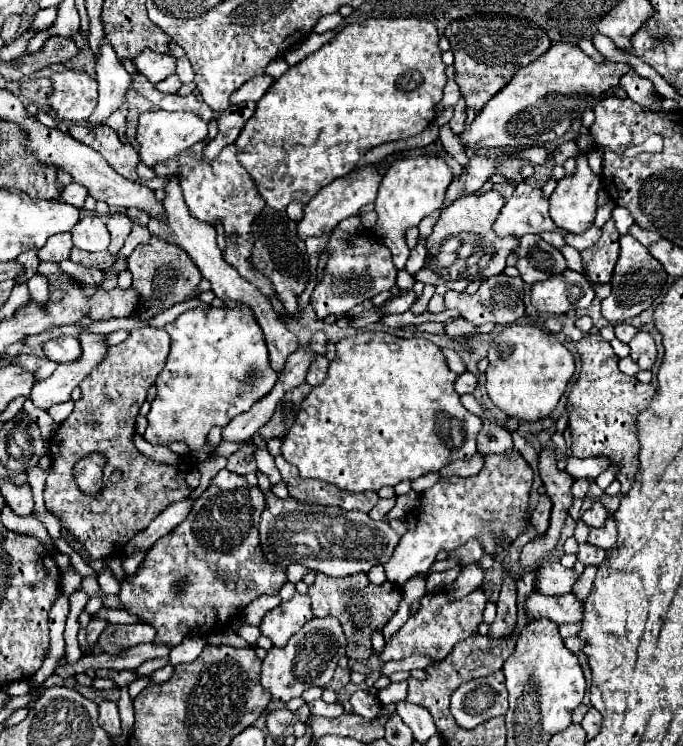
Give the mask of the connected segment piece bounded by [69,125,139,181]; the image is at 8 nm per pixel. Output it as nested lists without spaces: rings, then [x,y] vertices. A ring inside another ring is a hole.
[[[75,125],[69,129],[69,135],[95,151],[103,155],[103,159],[125,179],[135,181],[137,173],[135,167],[139,163],[139,155],[131,143],[123,143],[119,135],[107,127],[107,125],[97,125],[97,127],[81,127]]]

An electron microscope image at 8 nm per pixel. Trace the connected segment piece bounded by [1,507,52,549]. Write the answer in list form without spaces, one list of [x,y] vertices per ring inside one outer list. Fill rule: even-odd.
[[[9,507],[3,509],[1,513],[1,521],[7,529],[11,531],[17,531],[17,533],[23,533],[23,535],[35,535],[47,549],[52,548],[52,542],[49,539],[47,529],[39,519],[37,515],[29,515],[29,517],[19,517],[19,515],[13,515],[13,511]]]

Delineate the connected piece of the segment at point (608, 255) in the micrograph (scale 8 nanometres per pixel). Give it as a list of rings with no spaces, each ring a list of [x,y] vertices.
[[[609,219],[603,225],[601,239],[593,247],[581,251],[583,275],[591,285],[609,283],[617,257],[619,257],[619,231],[615,229],[615,221]]]

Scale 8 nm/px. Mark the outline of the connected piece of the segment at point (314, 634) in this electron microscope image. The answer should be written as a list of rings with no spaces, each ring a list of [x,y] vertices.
[[[315,617],[305,623],[303,629],[297,631],[285,647],[269,649],[267,657],[263,659],[261,685],[279,701],[301,697],[309,687],[325,687],[333,679],[339,657],[345,655],[345,643],[347,639],[343,635],[341,623],[335,617]]]

